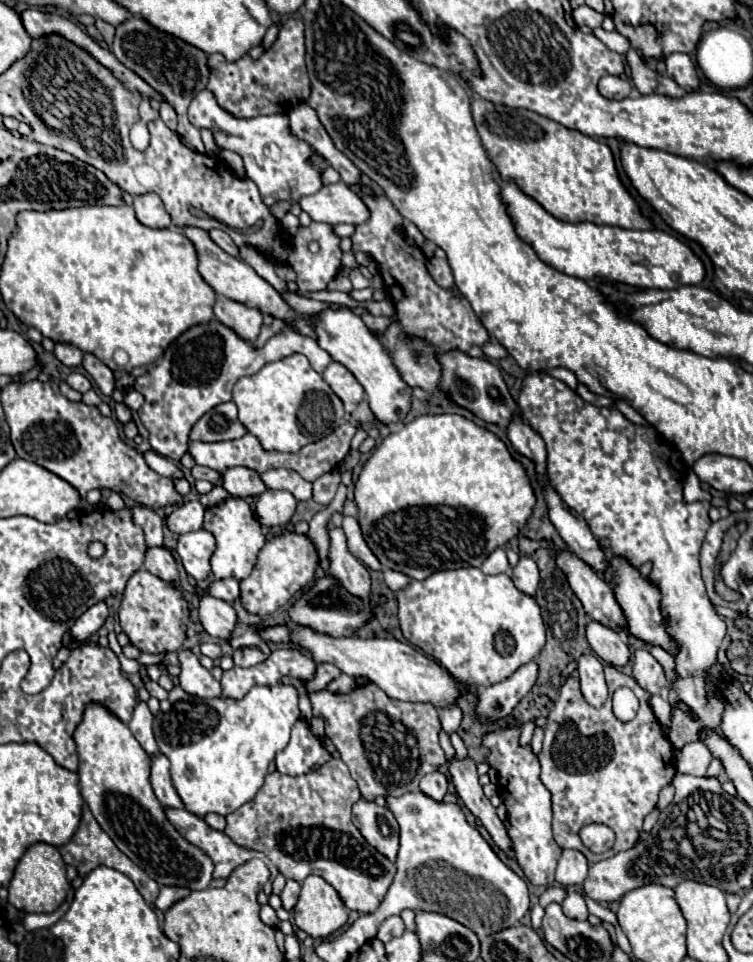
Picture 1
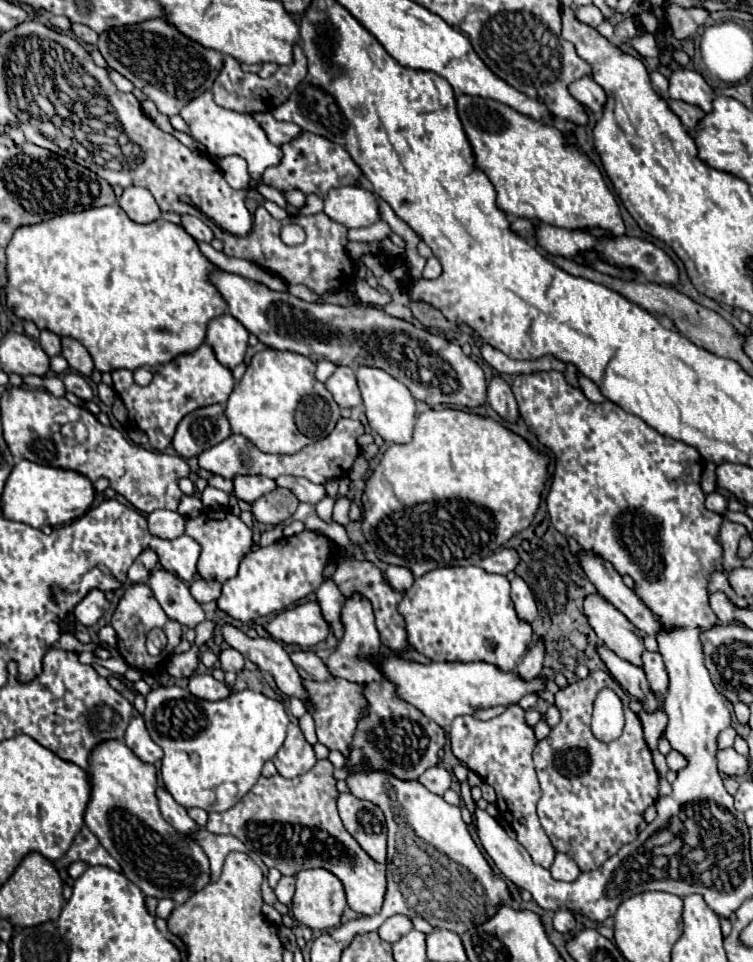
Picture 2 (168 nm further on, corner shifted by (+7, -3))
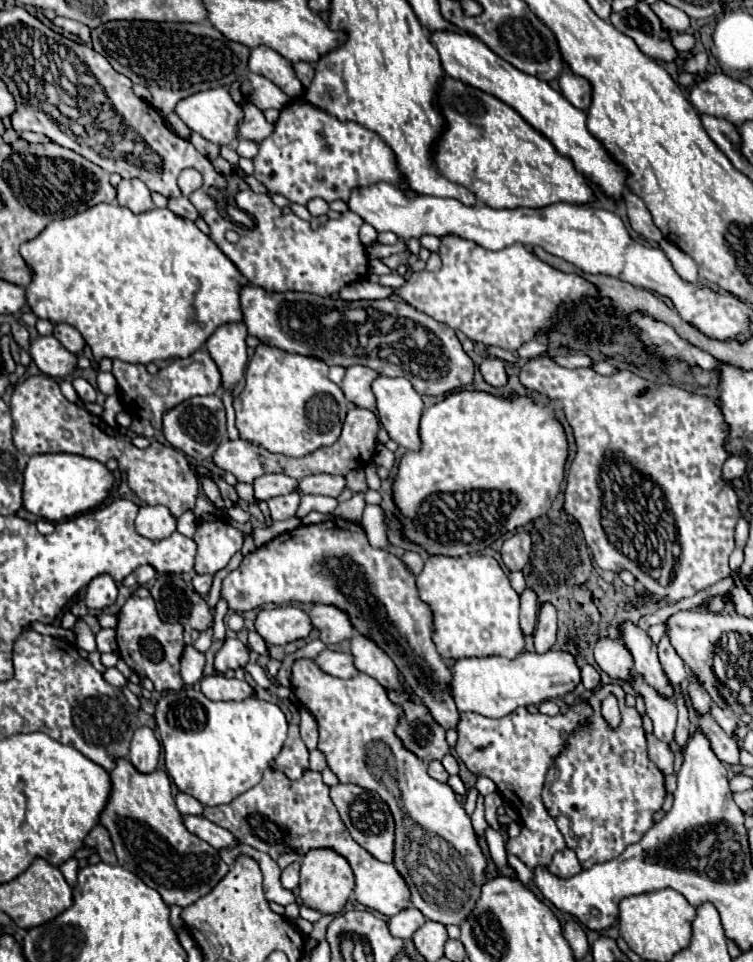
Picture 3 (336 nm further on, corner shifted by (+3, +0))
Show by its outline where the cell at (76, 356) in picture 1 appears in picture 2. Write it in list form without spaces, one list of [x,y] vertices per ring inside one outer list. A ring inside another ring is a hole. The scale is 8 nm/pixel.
[[[43,331],[41,337],[39,337],[39,343],[43,347],[43,351],[49,355],[49,357],[55,357],[55,355],[61,355],[61,339],[51,333],[51,331]]]

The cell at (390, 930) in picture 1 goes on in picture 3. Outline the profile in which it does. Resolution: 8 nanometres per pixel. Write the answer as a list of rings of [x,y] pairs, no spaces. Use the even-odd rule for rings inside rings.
[[[407,908],[389,918],[389,930],[397,938],[411,938],[417,928],[421,928],[427,918],[417,908]]]

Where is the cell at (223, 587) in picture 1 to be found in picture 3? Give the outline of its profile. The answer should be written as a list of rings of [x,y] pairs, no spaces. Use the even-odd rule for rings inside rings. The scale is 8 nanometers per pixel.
[[[203,574],[203,576],[195,576],[193,578],[193,588],[195,588],[195,592],[197,594],[201,594],[201,596],[207,596],[207,592],[209,592],[209,588],[211,588],[211,576],[209,574]]]

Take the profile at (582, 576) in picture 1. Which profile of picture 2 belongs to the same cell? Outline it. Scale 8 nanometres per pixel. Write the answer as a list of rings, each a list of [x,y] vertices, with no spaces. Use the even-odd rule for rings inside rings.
[[[599,593],[585,597],[583,611],[595,635],[605,643],[605,647],[629,663],[641,665],[641,653],[645,651],[641,631],[621,611],[617,611]]]

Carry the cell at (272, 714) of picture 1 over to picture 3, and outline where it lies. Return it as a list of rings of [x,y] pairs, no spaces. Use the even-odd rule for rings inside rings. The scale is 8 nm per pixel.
[[[193,686],[167,692],[155,706],[155,720],[165,750],[167,774],[181,792],[191,794],[203,806],[229,804],[253,788],[287,736],[287,720],[279,706],[259,698],[215,702]]]

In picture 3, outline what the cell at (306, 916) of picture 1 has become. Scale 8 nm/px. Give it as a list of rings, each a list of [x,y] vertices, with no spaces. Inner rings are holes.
[[[315,848],[313,852],[307,852],[301,860],[301,902],[309,908],[315,908],[323,914],[337,914],[343,910],[349,894],[353,892],[355,876],[349,866],[349,862],[339,854],[333,852],[333,848]]]

